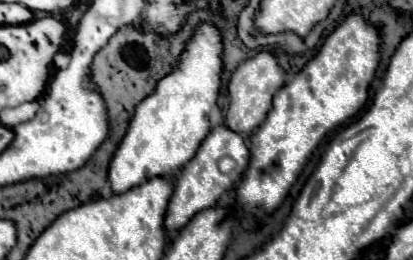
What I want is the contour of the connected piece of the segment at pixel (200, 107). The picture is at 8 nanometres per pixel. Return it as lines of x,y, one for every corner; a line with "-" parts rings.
201,21
185,43
171,73
159,79
153,93
137,105
127,135
109,165
109,179
115,193
123,193
155,175
175,175
179,167
195,155
199,143
211,131
209,113
213,105
217,105
221,73
223,35
213,23

